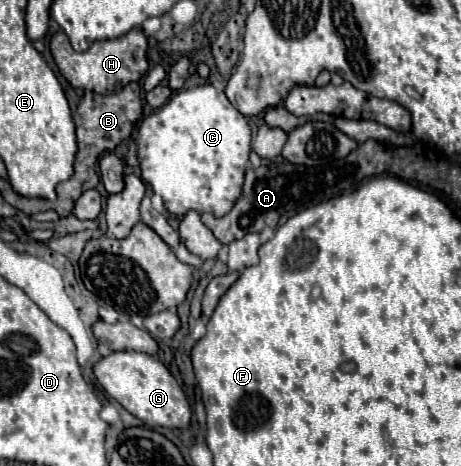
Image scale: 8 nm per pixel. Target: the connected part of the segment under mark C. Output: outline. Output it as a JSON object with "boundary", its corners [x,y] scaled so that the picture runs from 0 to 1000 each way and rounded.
{"boundary":[[[438,180],[395,197],[377,197],[373,210],[330,249],[312,253],[299,275],[299,339],[308,382],[351,421],[356,442],[369,459],[399,459],[408,451],[464,455],[469,464],[490,459],[508,429],[521,421],[521,399],[542,330],[547,283],[538,258],[499,223],[490,202],[460,180]]]}

